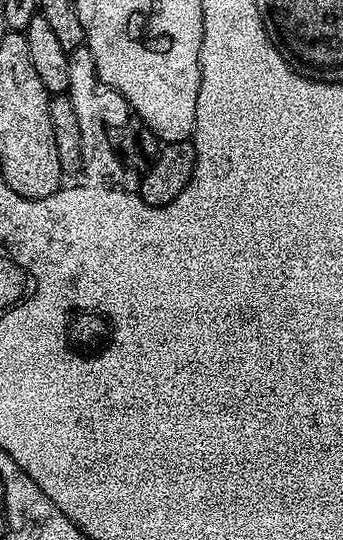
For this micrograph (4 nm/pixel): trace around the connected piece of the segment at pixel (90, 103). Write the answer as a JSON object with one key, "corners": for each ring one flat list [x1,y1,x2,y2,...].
{"corners":[[87,46,69,52,70,86,67,96,74,102,74,111,82,133,82,176,89,185,101,188,117,188,123,192,136,192,140,187,142,173,128,163,126,155,126,129,130,119,130,109,126,98,118,94,102,78,94,66,94,54]]}

